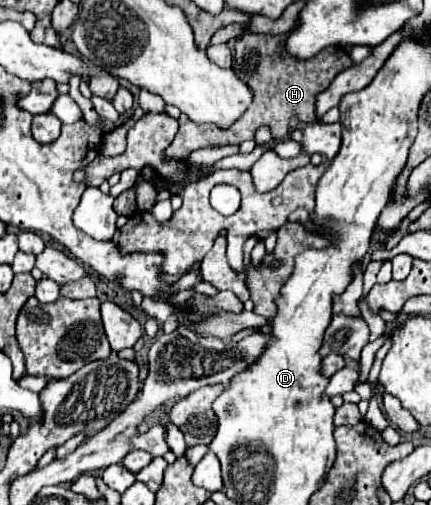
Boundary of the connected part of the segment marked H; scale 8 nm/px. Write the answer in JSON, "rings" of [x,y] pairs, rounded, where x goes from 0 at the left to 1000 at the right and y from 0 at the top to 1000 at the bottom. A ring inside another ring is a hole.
{"rings":[[[566,63],[566,71],[534,79],[529,95],[543,111],[538,139],[585,178],[585,210],[534,253],[506,253],[501,246],[450,246],[441,242],[441,234],[432,234],[432,226],[422,226],[418,257],[385,297],[385,313],[432,313],[441,301],[473,289],[561,285],[566,277],[589,273],[603,246],[622,246],[631,253],[631,269],[650,277],[668,265],[668,238],[677,230],[691,230],[696,242],[733,242],[733,190],[766,170],[780,147],[817,131],[807,103],[789,91],[761,91],[756,99],[742,99],[729,115],[696,119],[654,107],[654,71],[626,67]]]}

